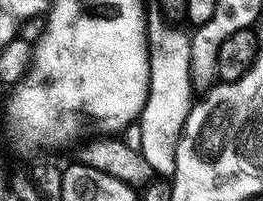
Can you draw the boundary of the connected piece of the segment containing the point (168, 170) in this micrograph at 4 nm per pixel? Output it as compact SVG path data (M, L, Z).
M160 16L150 18L147 27L147 48L151 63L151 78L149 79L147 102L137 122L139 152L149 163L152 174L159 176L160 173L167 179L174 178L177 143L193 104L191 38L186 32L183 34L181 30L175 28L179 27L166 23Z

